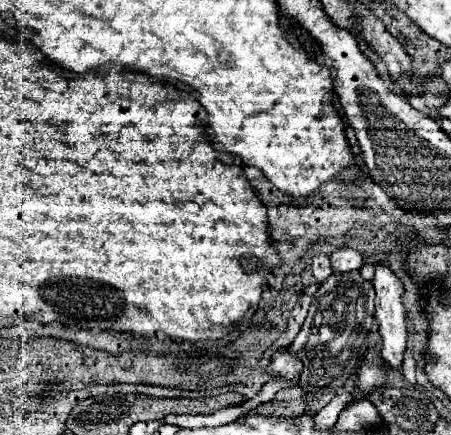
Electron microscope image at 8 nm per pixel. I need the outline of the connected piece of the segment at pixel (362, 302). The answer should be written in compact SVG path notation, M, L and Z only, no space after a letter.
M359 270L355 272L333 272L325 282L319 284L313 294L309 314L297 338L291 342L291 352L303 360L303 372L299 386L303 390L327 390L333 392L351 376L359 364L359 352L365 346L365 338L373 326L375 290Z

